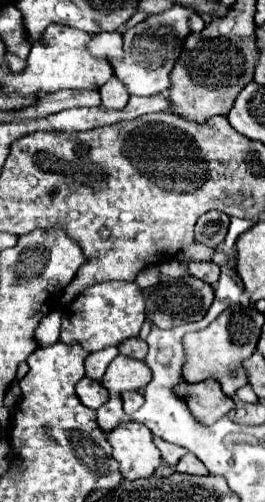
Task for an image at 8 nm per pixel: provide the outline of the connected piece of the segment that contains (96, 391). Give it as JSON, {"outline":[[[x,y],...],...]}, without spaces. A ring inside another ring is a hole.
{"outline":[[[83,377],[77,383],[75,391],[77,391],[79,401],[89,409],[99,409],[109,399],[109,393],[103,389],[103,385],[99,381],[91,381],[87,377]]]}

